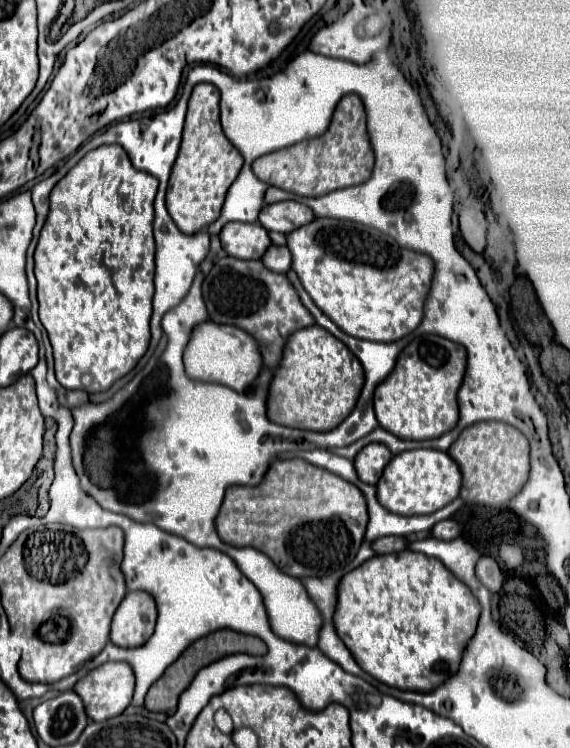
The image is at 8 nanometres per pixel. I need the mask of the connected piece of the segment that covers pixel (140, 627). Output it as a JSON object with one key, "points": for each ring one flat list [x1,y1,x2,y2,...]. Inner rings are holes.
{"points":[[128,591,116,609,110,639,120,647,138,647,148,641,156,625,156,601,146,591]]}

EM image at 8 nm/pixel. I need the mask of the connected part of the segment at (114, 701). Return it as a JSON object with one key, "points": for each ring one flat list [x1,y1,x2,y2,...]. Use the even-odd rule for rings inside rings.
{"points":[[106,661,82,677,74,691,82,697,88,717,104,721,120,715,130,705,134,671,124,661]]}

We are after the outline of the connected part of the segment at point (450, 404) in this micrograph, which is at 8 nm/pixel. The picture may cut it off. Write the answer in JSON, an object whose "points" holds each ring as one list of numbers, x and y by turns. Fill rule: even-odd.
{"points":[[414,337,400,353,394,371,374,391,380,427,400,439,434,439,458,423,458,389,466,371,466,349,446,337]]}

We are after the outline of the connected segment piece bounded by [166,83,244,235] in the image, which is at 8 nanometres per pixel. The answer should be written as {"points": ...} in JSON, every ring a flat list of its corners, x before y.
{"points":[[200,83,194,87,188,101,180,153,170,175,166,207,174,223,178,225,178,229,186,235,206,229,210,223,214,223,220,217,226,193,244,165,240,151,226,139,220,127,218,103,220,103,218,87,210,83]]}

